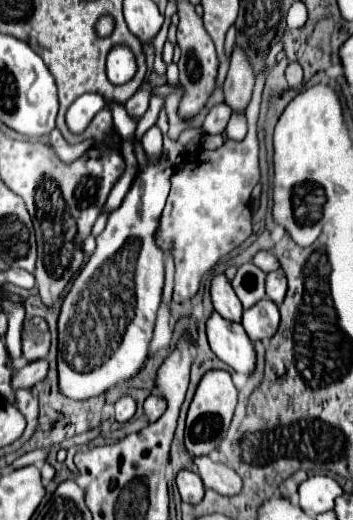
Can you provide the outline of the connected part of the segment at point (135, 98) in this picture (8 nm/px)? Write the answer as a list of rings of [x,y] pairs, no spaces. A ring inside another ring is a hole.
[[[142,83],[142,87],[126,103],[128,115],[132,119],[140,119],[146,113],[146,109],[148,109],[148,101],[150,101],[150,83]]]

